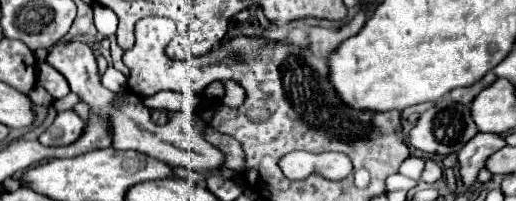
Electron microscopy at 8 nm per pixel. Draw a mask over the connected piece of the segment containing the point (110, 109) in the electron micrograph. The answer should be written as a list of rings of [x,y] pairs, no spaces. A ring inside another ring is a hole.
[[[78,40],[66,42],[66,44],[56,44],[50,50],[46,60],[68,80],[70,90],[74,94],[78,94],[82,102],[86,102],[90,106],[90,112],[96,114],[108,126],[108,132],[112,136],[112,146],[116,150],[144,152],[166,164],[184,166],[184,168],[188,168],[192,172],[200,172],[200,174],[210,174],[210,172],[224,168],[224,154],[202,138],[202,126],[206,126],[202,118],[198,118],[198,116],[190,118],[184,112],[170,112],[168,124],[164,124],[164,126],[154,124],[150,118],[150,108],[144,106],[144,102],[138,94],[134,94],[134,92],[118,94],[118,92],[110,92],[108,88],[102,86],[100,74],[98,74],[98,64],[96,64],[96,58],[88,44],[82,44]]]

